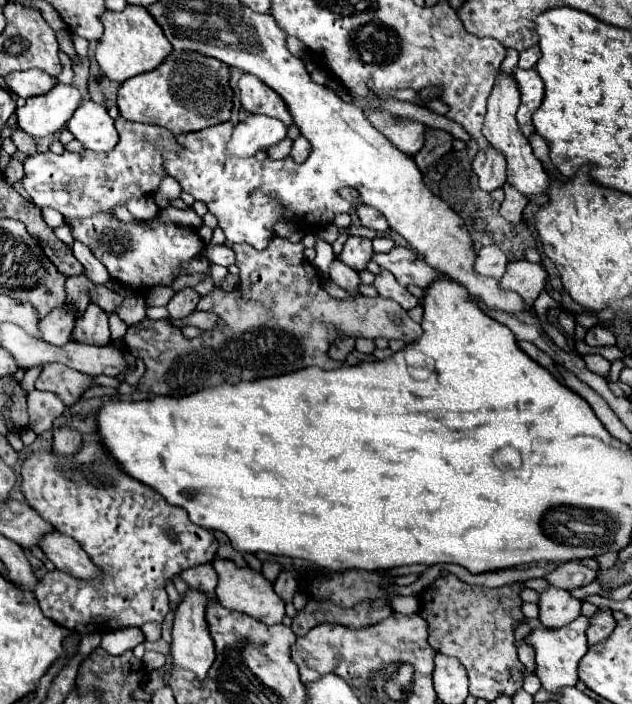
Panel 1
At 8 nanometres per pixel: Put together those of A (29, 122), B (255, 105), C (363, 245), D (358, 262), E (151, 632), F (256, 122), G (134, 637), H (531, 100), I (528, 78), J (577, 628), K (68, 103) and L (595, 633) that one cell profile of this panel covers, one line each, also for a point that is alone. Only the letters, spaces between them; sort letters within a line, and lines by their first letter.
A K
B
C D
E
F
G
H I
J
L

